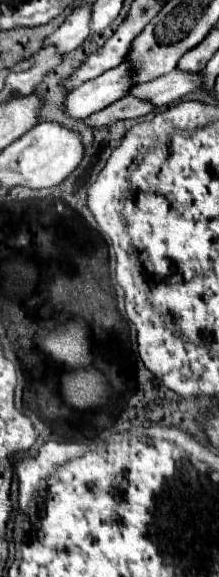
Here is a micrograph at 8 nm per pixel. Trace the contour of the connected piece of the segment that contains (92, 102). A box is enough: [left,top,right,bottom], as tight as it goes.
[63,62,133,118]

